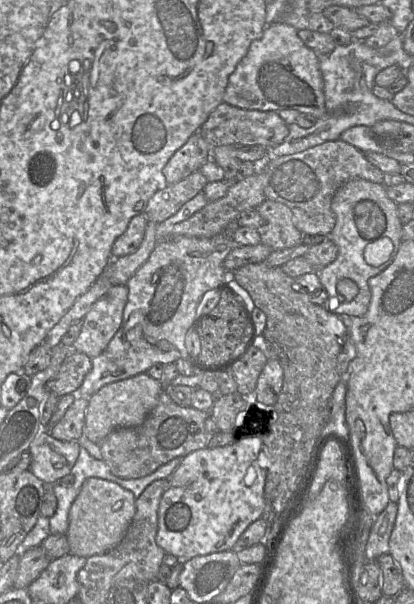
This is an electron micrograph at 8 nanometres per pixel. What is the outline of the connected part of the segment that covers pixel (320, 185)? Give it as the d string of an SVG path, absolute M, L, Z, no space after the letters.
M338 139L324 142L299 153L268 158L260 164L265 174L266 199L286 205L294 216L294 223L303 235L328 236L336 223L331 208L336 191L352 179L364 179L383 184L384 173L372 165L365 154Z

